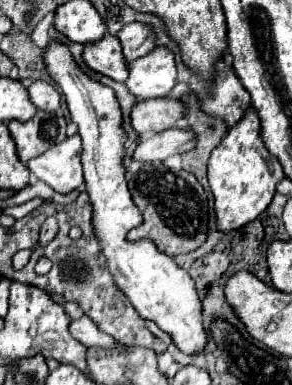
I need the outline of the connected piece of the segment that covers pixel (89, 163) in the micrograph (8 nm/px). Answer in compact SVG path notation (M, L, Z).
M51 40L43 48L43 64L53 82L65 94L71 120L79 126L83 138L83 172L89 200L93 204L93 232L107 260L107 268L113 276L115 286L129 298L141 318L153 320L173 336L173 342L185 354L201 352L207 334L201 322L201 302L195 292L195 282L187 270L175 264L173 258L159 252L153 240L127 240L127 232L141 224L141 212L131 200L125 180L125 142L127 132L123 128L121 106L115 92L103 86L99 80L87 76L75 62L67 44Z

